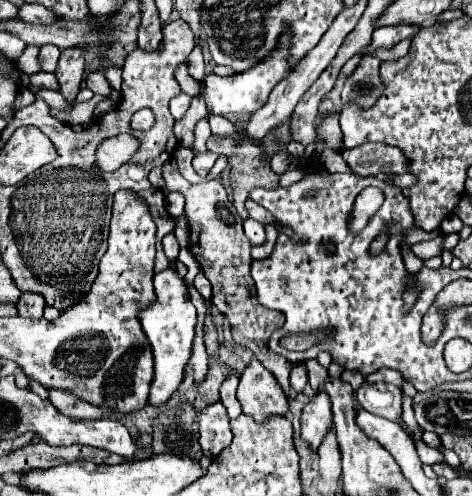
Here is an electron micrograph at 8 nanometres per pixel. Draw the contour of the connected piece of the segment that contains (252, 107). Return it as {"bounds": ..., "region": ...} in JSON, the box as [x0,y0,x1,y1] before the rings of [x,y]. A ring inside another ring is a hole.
{"bounds":[201,36,289,114],"region":[[[281,36],[281,46],[277,48],[277,52],[273,52],[267,60],[255,64],[255,68],[239,74],[239,76],[227,76],[227,78],[219,78],[215,74],[207,74],[203,84],[201,84],[201,96],[207,102],[207,110],[211,114],[253,114],[257,112],[265,102],[267,96],[271,92],[271,88],[281,82],[283,78],[287,78],[289,74],[289,64],[287,64],[287,46],[289,46],[289,36]]]}

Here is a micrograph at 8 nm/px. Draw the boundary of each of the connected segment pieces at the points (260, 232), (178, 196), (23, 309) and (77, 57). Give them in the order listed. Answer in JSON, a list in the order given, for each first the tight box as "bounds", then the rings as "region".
[{"bounds":[243,218,265,246],"region":[[[249,218],[249,220],[245,220],[243,226],[245,226],[245,234],[247,234],[247,238],[253,246],[263,246],[265,244],[265,226],[263,224]]]},{"bounds":[166,192,185,218],"region":[[[172,192],[166,196],[166,205],[169,214],[178,218],[184,213],[185,198],[180,192]]]},{"bounds":[17,292,45,318],"region":[[[31,292],[21,294],[21,298],[17,302],[19,316],[23,316],[23,318],[41,318],[43,316],[43,310],[45,310],[43,296],[31,294]]]},{"bounds":[55,48,85,104],"region":[[[75,48],[61,52],[59,64],[55,68],[55,76],[59,82],[59,92],[63,94],[67,104],[75,104],[75,98],[79,94],[81,80],[83,80],[83,68],[85,68],[83,52]]]}]

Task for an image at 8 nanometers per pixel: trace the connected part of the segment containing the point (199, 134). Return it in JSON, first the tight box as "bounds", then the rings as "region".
{"bounds":[193,118,211,156],"region":[[[203,118],[203,120],[197,124],[197,128],[195,128],[195,146],[193,146],[193,154],[195,154],[195,156],[207,152],[207,146],[205,146],[205,144],[207,144],[209,136],[211,136],[211,128],[209,128],[207,118]]]}

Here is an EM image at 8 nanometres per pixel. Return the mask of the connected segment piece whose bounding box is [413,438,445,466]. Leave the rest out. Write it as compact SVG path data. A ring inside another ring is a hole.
M413 438L413 442L415 442L417 454L419 454L419 460L421 460L423 464L429 464L429 466L433 466L433 464L445 464L445 458L443 458L443 454L441 454L439 450L429 448L423 440L415 440L415 438Z

